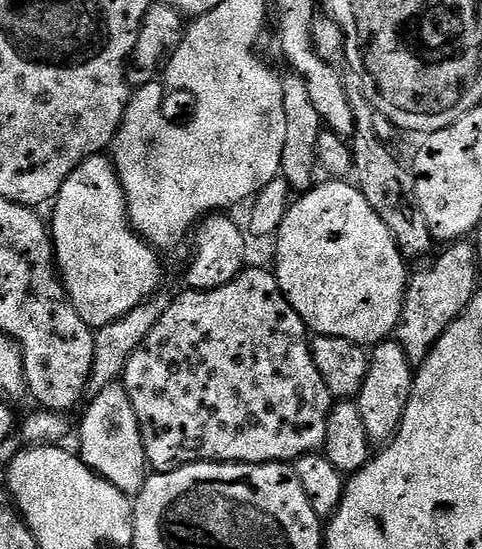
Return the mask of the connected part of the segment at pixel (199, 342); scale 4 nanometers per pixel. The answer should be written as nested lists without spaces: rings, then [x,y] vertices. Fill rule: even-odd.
[[[249,267],[227,287],[215,291],[189,289],[174,296],[151,335],[131,355],[123,384],[139,419],[150,470],[169,473],[191,461],[296,463],[303,455],[324,450],[327,419],[335,399],[323,383],[319,367],[315,367],[305,320],[283,295],[280,280],[270,273]]]

